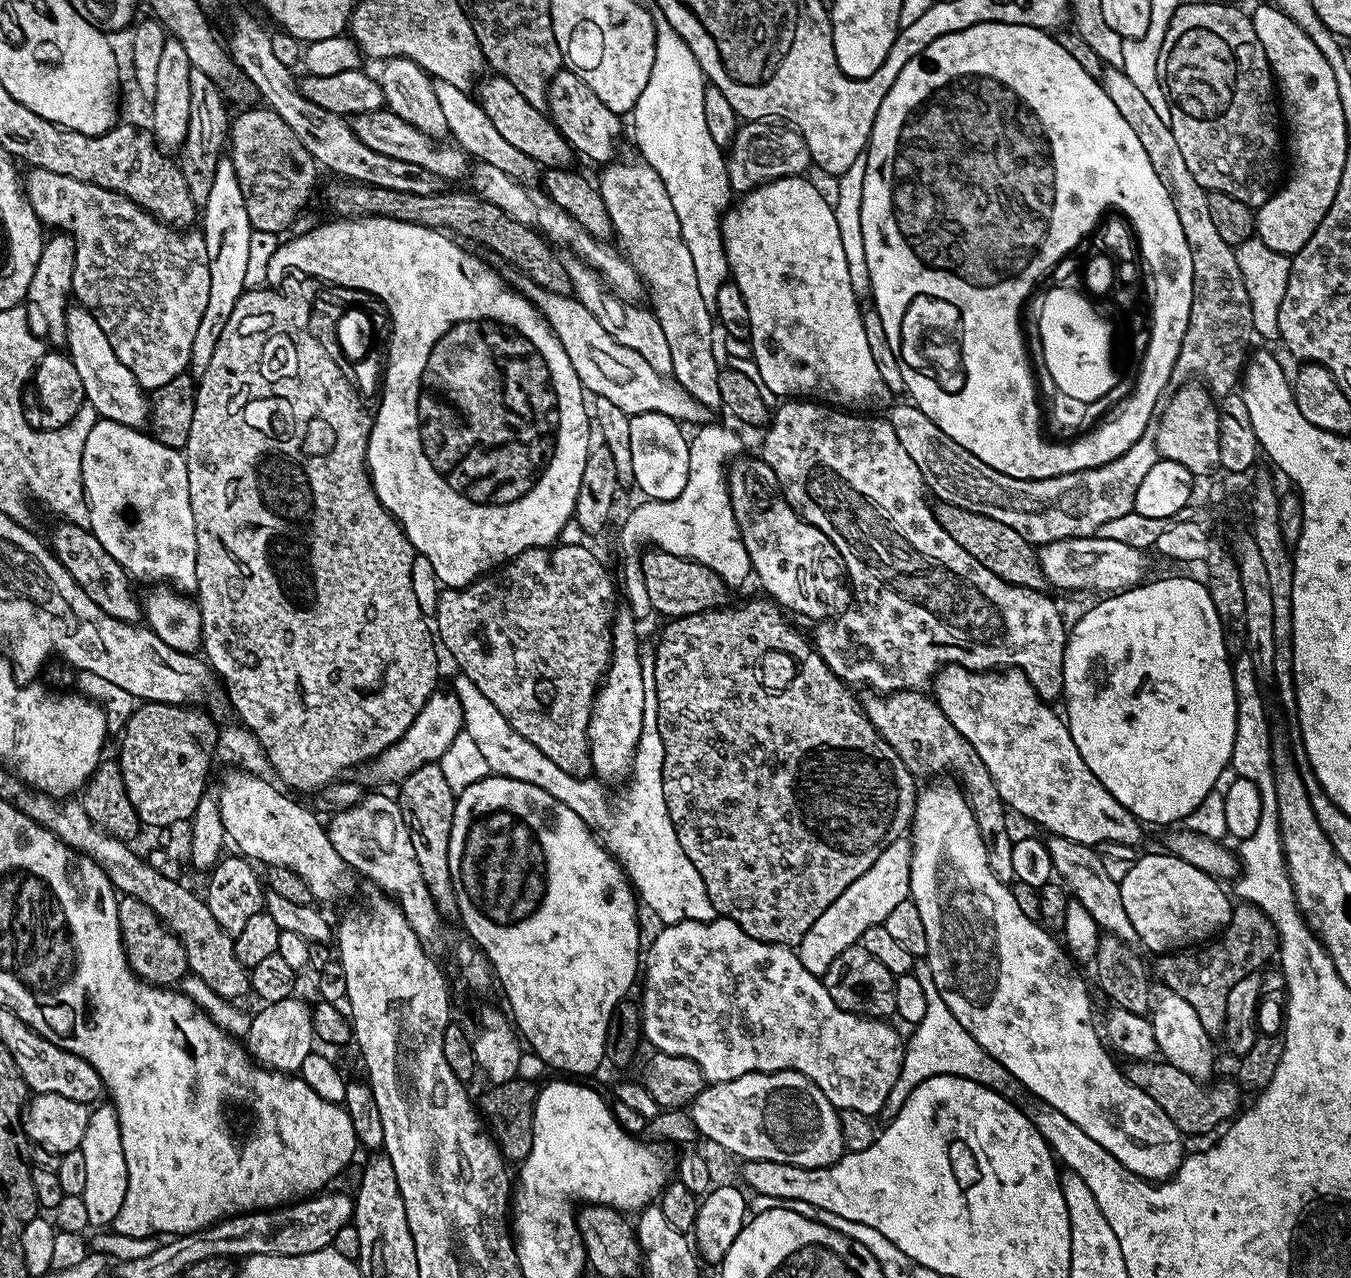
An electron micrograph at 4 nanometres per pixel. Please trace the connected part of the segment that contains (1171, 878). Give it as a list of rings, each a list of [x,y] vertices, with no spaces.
[[[1160,852],[1153,856],[1141,855],[1134,862],[1130,874],[1122,878],[1120,893],[1122,906],[1126,906],[1126,914],[1134,925],[1137,941],[1141,945],[1144,943],[1152,954],[1172,954],[1211,941],[1230,922],[1234,904],[1233,901],[1228,901],[1228,896],[1224,893],[1225,885],[1215,876],[1198,870],[1198,866],[1190,866],[1190,862],[1182,862],[1182,858]]]

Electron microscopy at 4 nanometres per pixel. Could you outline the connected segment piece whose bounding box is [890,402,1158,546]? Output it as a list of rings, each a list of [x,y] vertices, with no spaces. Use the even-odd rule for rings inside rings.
[[[914,403],[898,404],[891,409],[893,412],[890,414],[890,421],[899,442],[902,442],[903,449],[910,454],[915,465],[921,470],[927,491],[931,495],[933,492],[937,496],[935,498],[937,501],[962,506],[978,514],[986,514],[986,518],[994,518],[1010,526],[1010,530],[1018,530],[1018,534],[1022,534],[1022,538],[1026,538],[1033,546],[1043,546],[1054,540],[1065,540],[1075,536],[1095,536],[1101,530],[1107,529],[1104,528],[1107,524],[1112,524],[1115,520],[1122,519],[1123,516],[1131,517],[1134,512],[1134,498],[1138,494],[1138,486],[1142,478],[1146,478],[1150,466],[1154,466],[1158,459],[1155,447],[1151,443],[1141,442],[1130,446],[1130,450],[1126,450],[1122,458],[1114,462],[1106,462],[1106,466],[1074,470],[1070,474],[1058,474],[1054,478],[1042,478],[1041,480],[1010,478],[986,466],[986,462],[974,458],[970,450],[956,452],[956,448],[952,448],[951,438],[942,434],[938,425],[934,424],[930,418],[926,418],[926,414],[922,414],[922,410]]]

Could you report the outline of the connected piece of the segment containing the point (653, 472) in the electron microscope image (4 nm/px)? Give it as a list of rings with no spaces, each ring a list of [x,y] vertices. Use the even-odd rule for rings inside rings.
[[[638,414],[630,420],[630,445],[633,459],[635,487],[641,488],[649,500],[673,500],[682,494],[686,486],[686,478],[690,474],[690,450],[688,449],[689,437],[684,436],[685,429],[677,421],[666,414]]]

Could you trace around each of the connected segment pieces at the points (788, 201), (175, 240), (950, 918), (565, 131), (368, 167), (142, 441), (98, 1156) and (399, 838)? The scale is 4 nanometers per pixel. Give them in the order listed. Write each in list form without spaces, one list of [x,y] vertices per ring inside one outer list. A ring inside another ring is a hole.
[[[791,176],[790,178],[778,178],[769,184],[763,184],[762,187],[754,189],[753,192],[745,192],[729,207],[728,211],[724,213],[724,219],[720,222],[720,237],[724,240],[724,253],[728,259],[728,270],[730,273],[731,283],[738,286],[738,290],[742,290],[742,298],[746,298],[746,310],[750,314],[750,326],[748,327],[750,333],[750,345],[752,344],[752,360],[756,363],[754,369],[755,375],[758,377],[759,383],[763,385],[769,393],[777,392],[780,398],[815,398],[817,401],[823,402],[829,406],[839,406],[844,410],[872,410],[875,404],[891,405],[894,400],[894,394],[886,386],[886,382],[882,382],[882,374],[878,370],[878,365],[874,363],[874,354],[870,354],[870,346],[866,342],[866,326],[864,325],[864,314],[862,311],[861,301],[858,299],[854,286],[850,282],[850,269],[846,266],[846,254],[842,251],[842,238],[838,235],[838,218],[836,217],[836,210],[831,199],[828,200],[815,188],[814,185],[808,181],[804,176]]]
[[[29,167],[23,177],[24,195],[28,197],[32,212],[40,220],[41,225],[52,227],[52,230],[63,230],[74,238],[76,243],[76,265],[72,275],[72,290],[75,299],[83,308],[94,316],[98,326],[102,326],[102,334],[110,338],[110,346],[114,346],[114,354],[118,354],[118,362],[134,374],[140,387],[151,390],[158,386],[166,386],[170,378],[178,378],[189,371],[194,350],[194,334],[198,330],[198,322],[202,322],[202,314],[206,311],[206,301],[210,299],[210,266],[206,254],[206,242],[203,235],[196,230],[180,231],[167,224],[161,224],[156,217],[137,206],[130,198],[117,192],[106,190],[102,186],[94,186],[90,182],[78,182],[78,178],[66,178],[66,174],[54,174],[51,170]]]
[[[944,782],[929,783],[932,784],[929,788],[921,787],[916,797],[916,809],[912,814],[910,825],[910,843],[912,846],[910,898],[918,906],[918,915],[922,917],[922,926],[926,926],[928,973],[934,978],[934,986],[938,990],[942,1002],[946,1002],[950,1014],[954,1014],[954,1018],[958,1018],[958,1022],[972,1035],[974,1042],[978,1042],[978,1046],[982,1046],[982,1050],[988,1056],[993,1056],[1011,1074],[1017,1085],[1020,1083],[1026,1091],[1033,1092],[1044,1103],[1041,1105],[1047,1106],[1053,1112],[1062,1114],[1071,1124],[1078,1126],[1078,1130],[1090,1134],[1090,1138],[1094,1138],[1094,1142],[1098,1142],[1098,1146],[1105,1148],[1109,1156],[1118,1158],[1121,1166],[1130,1170],[1135,1176],[1153,1182],[1171,1180],[1186,1155],[1185,1137],[1174,1126],[1174,1122],[1170,1122],[1170,1118],[1166,1118],[1166,1110],[1162,1110],[1162,1106],[1158,1106],[1158,1102],[1154,1102],[1154,1098],[1150,1098],[1150,1094],[1138,1090],[1138,1086],[1134,1086],[1134,1082],[1126,1079],[1118,1064],[1116,1068],[1115,1062],[1112,1061],[1113,1053],[1106,1047],[1097,1025],[1096,1028],[1092,1025],[1092,996],[1088,993],[1087,982],[1080,977],[1079,970],[1081,969],[1074,963],[1064,944],[1057,937],[1056,940],[1052,937],[1055,935],[1049,929],[1036,920],[1026,918],[1026,914],[1022,914],[1022,910],[1018,910],[1018,902],[1014,902],[1011,887],[1005,881],[999,880],[990,870],[990,864],[986,862],[986,846],[982,842],[978,822],[966,802],[963,791],[959,787],[951,788],[948,784],[940,783]]]
[[[562,70],[554,74],[548,87],[546,112],[553,126],[560,131],[562,138],[566,138],[566,142],[572,147],[573,153],[580,155],[581,152],[586,159],[593,160],[596,166],[609,163],[617,155],[616,139],[620,136],[621,117],[610,111],[600,101],[598,94],[594,94],[594,90],[590,90],[590,86],[586,86],[586,82],[578,78],[578,74],[570,70]]]
[[[236,8],[229,14],[228,20],[232,29],[228,32],[228,48],[231,59],[245,81],[255,88],[255,93],[267,107],[271,108],[294,134],[298,134],[298,142],[310,150],[321,169],[329,168],[333,177],[343,178],[358,184],[369,184],[375,188],[398,190],[410,194],[442,194],[449,191],[449,181],[438,174],[426,170],[422,166],[414,166],[414,162],[402,162],[398,158],[386,158],[386,154],[374,154],[368,146],[358,142],[351,123],[338,114],[330,114],[330,110],[322,110],[318,102],[310,102],[300,92],[297,77],[292,77],[293,69],[283,65],[273,55],[269,29],[264,29],[252,16],[247,16],[242,9]]]
[[[97,419],[82,450],[82,482],[90,510],[88,528],[133,581],[167,582],[185,594],[195,593],[198,542],[194,510],[190,510],[190,478],[186,478],[181,449],[158,442],[147,431],[122,426],[122,422]]]
[[[115,1107],[100,1108],[89,1111],[86,1134],[78,1149],[78,1156],[84,1159],[84,1189],[82,1195],[86,1202],[86,1218],[93,1229],[115,1225],[118,1221],[118,1210],[126,1198],[126,1158],[122,1148],[120,1119],[116,1117]]]
[[[376,790],[373,796],[364,796],[357,804],[352,804],[349,808],[344,808],[332,821],[327,821],[326,827],[328,837],[338,850],[338,858],[346,862],[353,873],[365,876],[372,884],[377,884],[379,891],[383,895],[395,900],[396,905],[402,910],[406,922],[418,934],[421,944],[431,945],[431,940],[436,940],[440,936],[440,923],[442,917],[439,910],[434,906],[434,898],[430,898],[430,890],[426,890],[426,882],[422,882],[422,870],[418,870],[418,858],[414,858],[414,842],[410,842],[410,830],[402,818],[402,810],[395,799],[383,796],[383,791]]]

